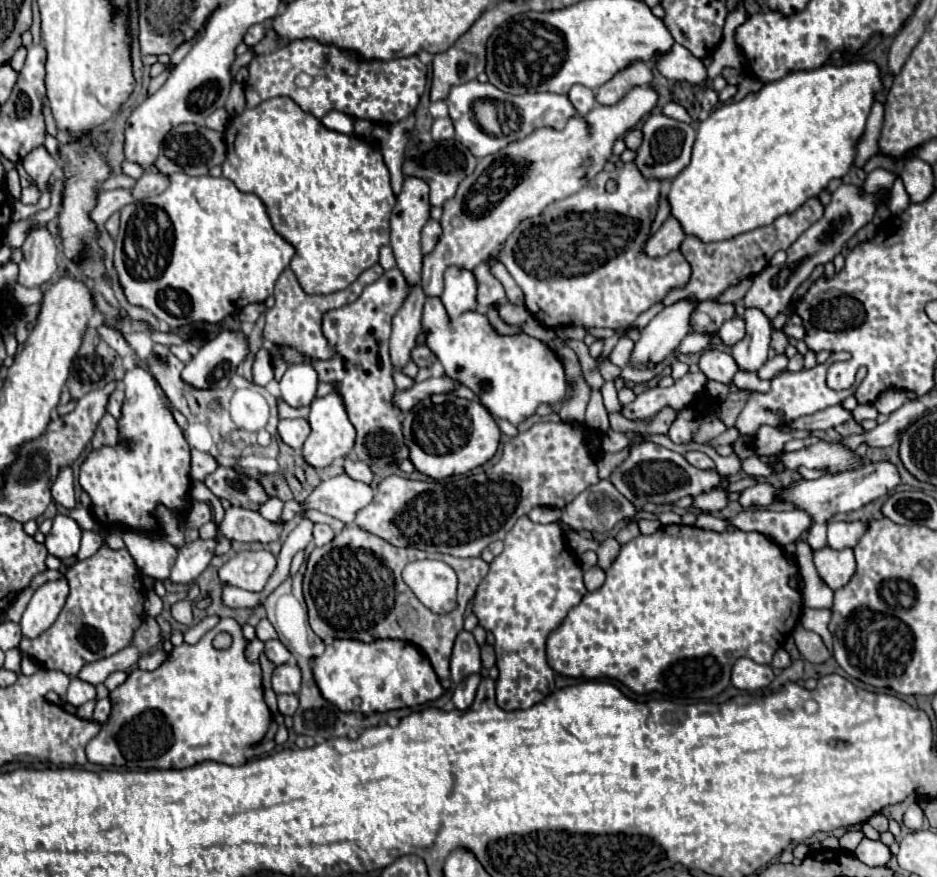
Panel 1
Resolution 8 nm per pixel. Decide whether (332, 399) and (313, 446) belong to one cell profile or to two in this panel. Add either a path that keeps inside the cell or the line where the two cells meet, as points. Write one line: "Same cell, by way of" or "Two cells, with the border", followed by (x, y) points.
Same cell, by way of (328, 420), (315, 437)

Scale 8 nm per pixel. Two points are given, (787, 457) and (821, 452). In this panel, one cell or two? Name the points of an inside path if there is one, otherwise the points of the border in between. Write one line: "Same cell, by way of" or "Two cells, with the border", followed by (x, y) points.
Same cell, by way of (805, 458)

